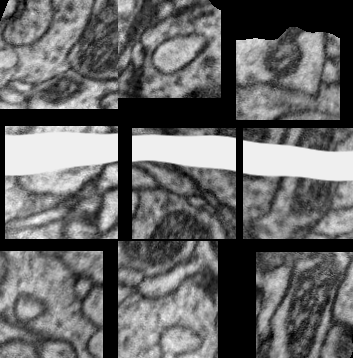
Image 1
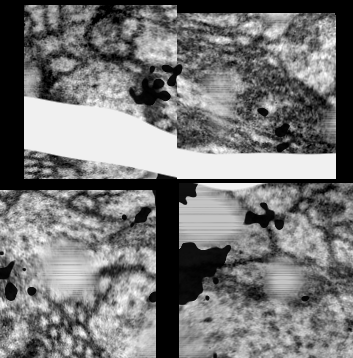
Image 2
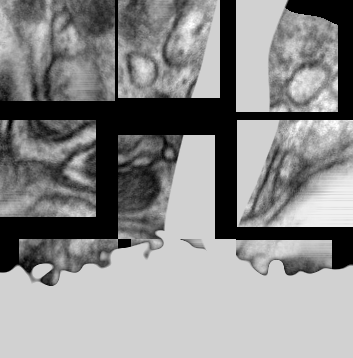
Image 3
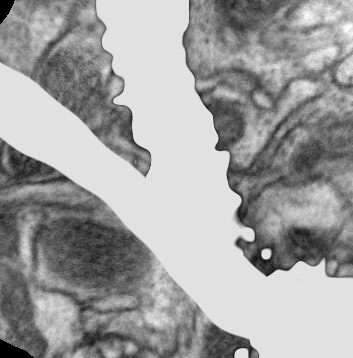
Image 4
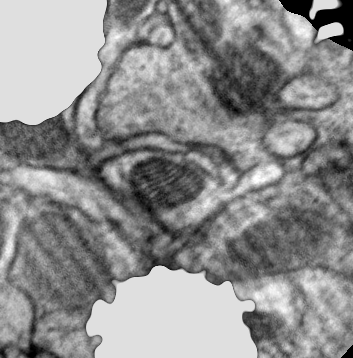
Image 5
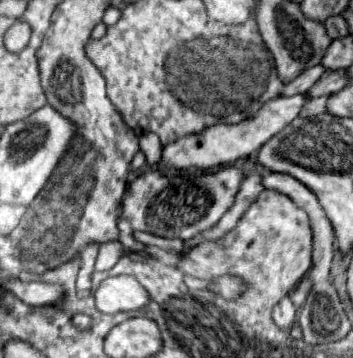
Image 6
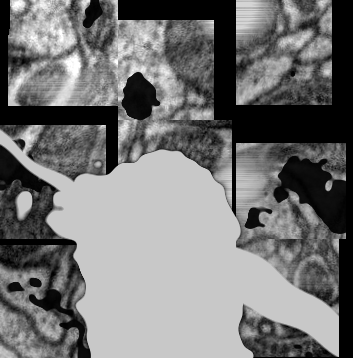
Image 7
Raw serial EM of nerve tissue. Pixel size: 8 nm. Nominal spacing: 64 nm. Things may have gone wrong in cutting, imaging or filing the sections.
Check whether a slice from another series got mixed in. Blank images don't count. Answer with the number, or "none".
2

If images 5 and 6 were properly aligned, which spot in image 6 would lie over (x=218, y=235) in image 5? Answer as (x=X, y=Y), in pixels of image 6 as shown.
(x=106, y=185)

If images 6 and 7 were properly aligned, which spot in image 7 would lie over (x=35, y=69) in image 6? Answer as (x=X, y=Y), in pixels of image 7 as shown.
(x=73, y=0)

